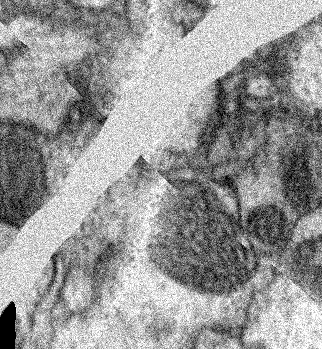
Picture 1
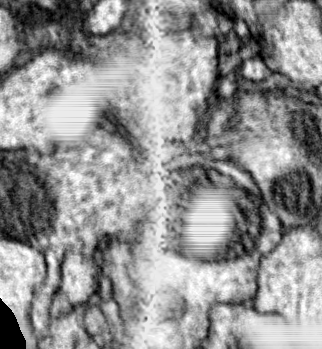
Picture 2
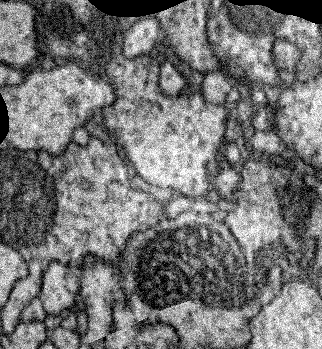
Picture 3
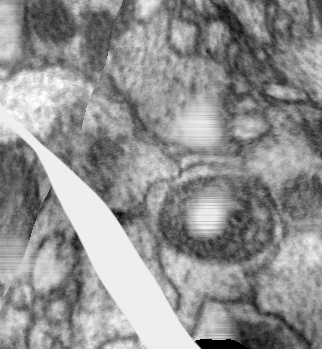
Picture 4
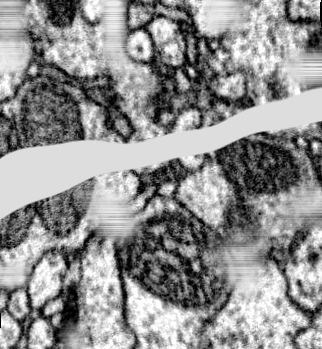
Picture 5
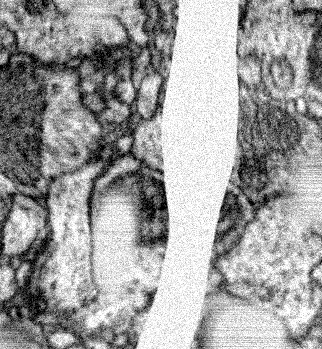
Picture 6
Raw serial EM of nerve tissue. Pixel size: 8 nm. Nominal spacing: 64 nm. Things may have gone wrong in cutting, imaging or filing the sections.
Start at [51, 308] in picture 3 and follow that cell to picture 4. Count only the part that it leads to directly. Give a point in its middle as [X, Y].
[54, 265]

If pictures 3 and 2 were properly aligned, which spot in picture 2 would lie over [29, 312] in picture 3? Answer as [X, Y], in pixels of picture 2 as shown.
[56, 304]

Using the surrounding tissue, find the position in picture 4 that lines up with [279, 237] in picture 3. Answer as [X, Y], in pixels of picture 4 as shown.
[314, 177]

